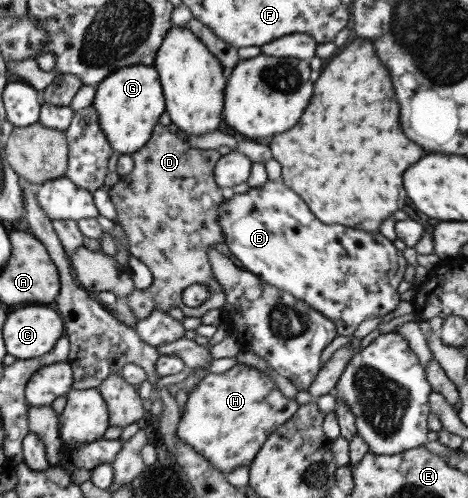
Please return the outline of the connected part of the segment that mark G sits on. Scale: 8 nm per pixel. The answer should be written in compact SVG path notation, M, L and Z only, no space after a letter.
M144 65L125 66L105 76L95 86L95 90L91 105L112 150L129 155L144 146L158 117L165 111L156 69Z

